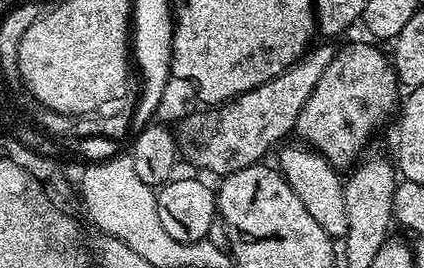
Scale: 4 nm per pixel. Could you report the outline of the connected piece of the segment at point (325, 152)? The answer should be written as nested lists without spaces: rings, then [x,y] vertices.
[[[369,43],[346,44],[335,51],[328,70],[324,70],[316,90],[312,90],[308,102],[304,102],[300,118],[296,118],[297,139],[339,170],[353,169],[359,163],[361,152],[373,138],[374,131],[390,115],[395,115],[400,104],[400,85],[391,57],[387,53],[385,56],[377,43]]]

